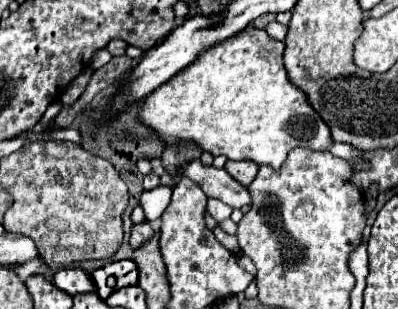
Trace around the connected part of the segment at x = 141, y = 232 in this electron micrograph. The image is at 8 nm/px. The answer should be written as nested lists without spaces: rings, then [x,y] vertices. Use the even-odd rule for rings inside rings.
[[[144,222],[144,224],[136,224],[136,226],[132,228],[130,246],[136,250],[136,248],[140,248],[144,242],[148,242],[152,236],[154,236],[154,230],[152,230],[152,226],[150,226],[148,222]]]

